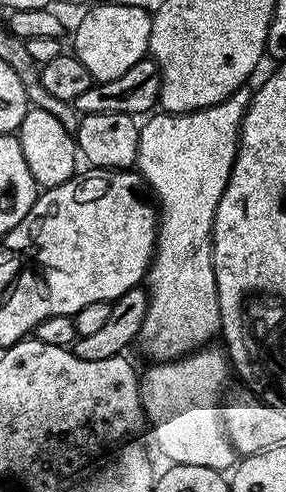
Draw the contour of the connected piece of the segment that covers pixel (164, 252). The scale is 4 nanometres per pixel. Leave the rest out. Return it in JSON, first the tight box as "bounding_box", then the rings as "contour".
{"bounding_box":[136,87,251,362],"contour":[[[245,87],[236,89],[223,103],[215,103],[215,107],[194,113],[154,112],[148,118],[150,121],[140,126],[136,168],[141,169],[146,183],[161,200],[157,247],[147,274],[149,306],[139,338],[139,346],[150,357],[150,362],[176,361],[187,353],[208,346],[212,342],[209,340],[213,336],[216,338],[221,328],[213,266],[213,220],[233,170],[237,144],[241,141],[241,124],[251,96],[250,90],[247,90]]]}

